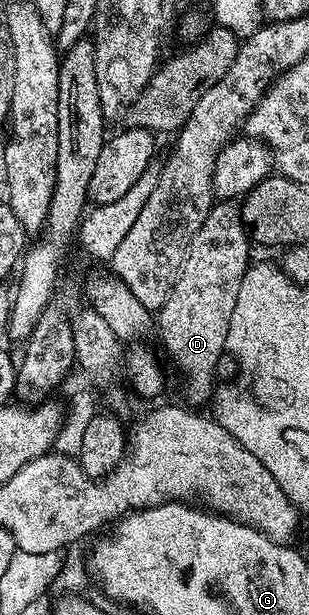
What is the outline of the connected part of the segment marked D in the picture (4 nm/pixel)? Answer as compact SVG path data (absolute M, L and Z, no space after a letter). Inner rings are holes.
M233 201L215 203L188 246L188 254L164 306L157 309L156 332L158 328L167 354L186 379L186 396L191 405L205 400L207 403L216 391L214 375L226 352L228 326L232 310L236 310L240 282L244 282L244 274L252 263L250 248L250 234L237 205Z

